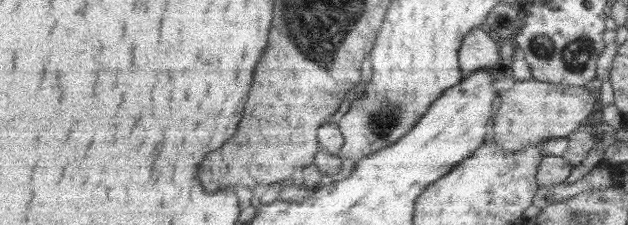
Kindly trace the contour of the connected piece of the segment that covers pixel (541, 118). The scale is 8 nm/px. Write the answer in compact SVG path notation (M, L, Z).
M535 78L516 81L511 89L501 90L502 103L492 120L491 133L496 143L508 152L518 152L530 144L543 144L550 138L571 136L579 126L590 121L597 108L591 86L551 84Z

